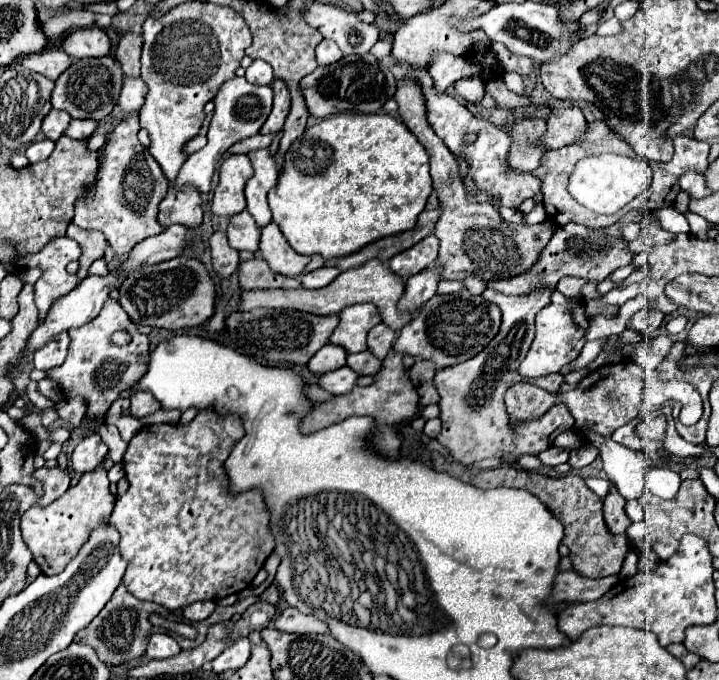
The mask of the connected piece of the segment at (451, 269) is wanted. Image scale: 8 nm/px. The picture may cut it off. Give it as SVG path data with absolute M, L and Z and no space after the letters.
M407 79L401 81L397 87L395 101L399 103L399 115L403 123L409 127L409 131L419 139L419 143L427 149L431 159L431 177L433 187L439 193L441 203L441 219L435 225L435 237L439 239L439 257L433 265L443 267L441 279L465 279L469 275L475 275L479 279L491 281L491 279L505 279L513 277L521 271L527 271L527 267L533 267L537 261L537 255L543 251L545 243L555 233L555 227L549 223L541 225L513 225L501 219L499 211L489 203L473 203L465 197L465 187L459 175L459 167L455 161L455 155L441 143L441 139L435 135L435 131L429 127L425 119L425 101L421 95L421 89L415 81Z

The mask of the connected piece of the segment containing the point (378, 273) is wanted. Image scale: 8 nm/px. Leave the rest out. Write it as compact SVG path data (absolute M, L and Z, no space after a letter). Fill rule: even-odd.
M371 259L367 263L363 263L357 269L347 269L343 273L339 273L339 277L321 289L255 289L255 291L241 291L241 305L239 311L251 311L255 307L267 307L267 309L297 309L297 311L305 311L305 313L313 313L313 315L333 315L339 313L341 309L349 307L349 305L357 305L357 303L373 303L379 309L381 321L385 325L389 325L391 329L399 331L403 325L407 325L411 321L411 315L399 313L397 311L397 301L403 295L405 283L401 281L399 275L395 275L393 271L389 271L389 267L379 261L379 259Z

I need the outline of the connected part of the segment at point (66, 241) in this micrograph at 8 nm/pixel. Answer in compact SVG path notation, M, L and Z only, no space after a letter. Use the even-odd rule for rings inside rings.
M69 237L49 241L37 255L29 259L17 259L17 263L7 263L5 269L13 267L21 271L23 267L37 267L43 271L41 279L35 283L35 303L39 307L39 323L45 321L51 305L67 295L77 285L77 275L65 271L69 261L79 259L79 247Z

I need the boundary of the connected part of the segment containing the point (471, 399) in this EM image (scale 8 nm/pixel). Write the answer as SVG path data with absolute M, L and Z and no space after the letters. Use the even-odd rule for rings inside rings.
M485 289L483 297L491 303L497 303L503 311L503 323L495 339L487 345L485 351L473 359L445 367L435 375L435 387L441 395L441 421L443 429L437 435L437 441L451 453L455 461L465 467L471 467L475 461L483 459L501 459L517 461L521 455L537 455L553 445L557 436L553 433L560 427L571 427L574 418L567 405L555 403L543 416L511 427L511 419L505 409L503 393L507 387L521 381L517 375L517 363L529 351L529 345L535 335L535 315L551 303L549 289L537 289L527 295L503 295L495 289ZM541 441L541 443L539 443Z

